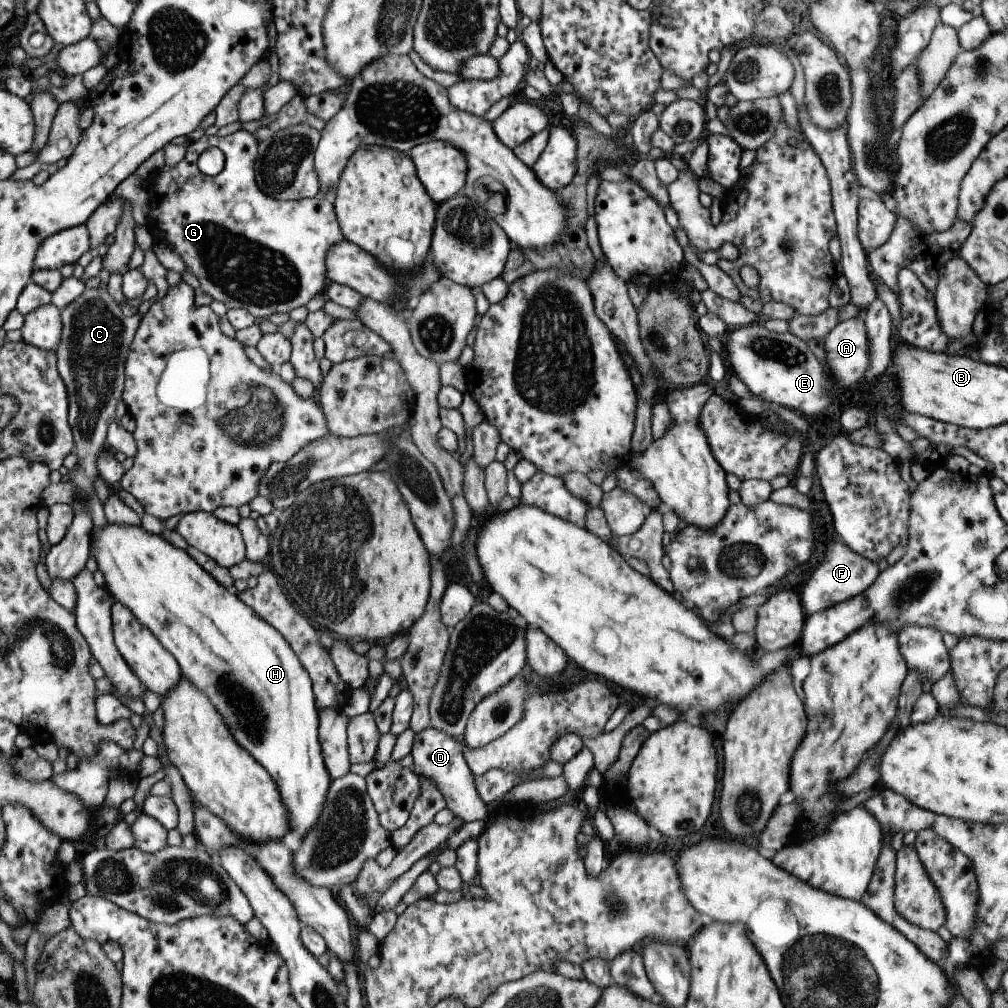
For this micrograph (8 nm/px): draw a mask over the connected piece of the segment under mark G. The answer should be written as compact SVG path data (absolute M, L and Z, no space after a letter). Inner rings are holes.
M239 129L229 135L223 137L217 137L216 135L202 135L199 139L190 141L185 145L185 152L183 158L177 164L169 166L168 164L162 165L158 170L154 172L149 181L149 208L147 218L153 221L159 232L163 234L163 240L171 247L171 250L179 255L181 262L187 271L191 272L197 282L199 282L199 288L201 292L205 292L211 296L212 300L218 300L223 302L227 309L243 309L249 314L252 314L255 318L267 319L270 314L273 313L287 313L292 308L298 306L304 306L304 304L317 293L323 293L325 285L328 284L328 280L325 276L324 258L327 249L339 242L341 239L345 239L339 230L337 219L332 207L331 201L325 200L323 196L319 194L310 199L299 199L296 201L278 201L274 198L264 195L258 190L254 181L254 164L257 158L258 142L256 138L249 132ZM215 147L221 150L224 154L224 167L219 174L215 176L209 176L201 174L196 165L196 160L199 154L206 148Z

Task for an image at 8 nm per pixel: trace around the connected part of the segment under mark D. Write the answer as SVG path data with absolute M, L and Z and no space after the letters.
M427 726L413 737L410 769L417 778L429 779L437 787L439 794L443 797L445 807L454 817L459 818L463 823L485 820L488 808L475 790L475 776L467 766L462 749L463 741L460 738L449 736L443 731Z

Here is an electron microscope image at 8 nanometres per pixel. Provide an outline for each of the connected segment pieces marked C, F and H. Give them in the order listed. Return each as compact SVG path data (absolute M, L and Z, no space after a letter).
M85 287L74 301L68 302L67 306L64 306L59 312L62 329L55 350L56 369L66 386L67 422L71 429L73 452L79 461L75 470L69 471L69 480L76 486L80 497L84 497L89 493L94 493L91 482L93 482L93 478L97 477L95 459L101 450L105 449L107 427L114 422L116 417L115 409L124 385L124 360L141 316L138 312L125 316L106 291L106 287Z
M829 540L825 550L827 554L821 558L819 568L814 570L800 590L800 603L806 616L828 609L838 602L862 593L880 573L877 562L863 558L843 541Z
M105 523L99 528L93 527L90 555L103 575L103 588L111 599L128 608L173 655L180 674L207 694L235 742L272 778L283 808L288 812L288 828L305 837L318 821L331 780L318 739L318 712L312 684L285 639L243 604L235 592L219 586L183 549L171 545L160 534L146 532L140 524Z

